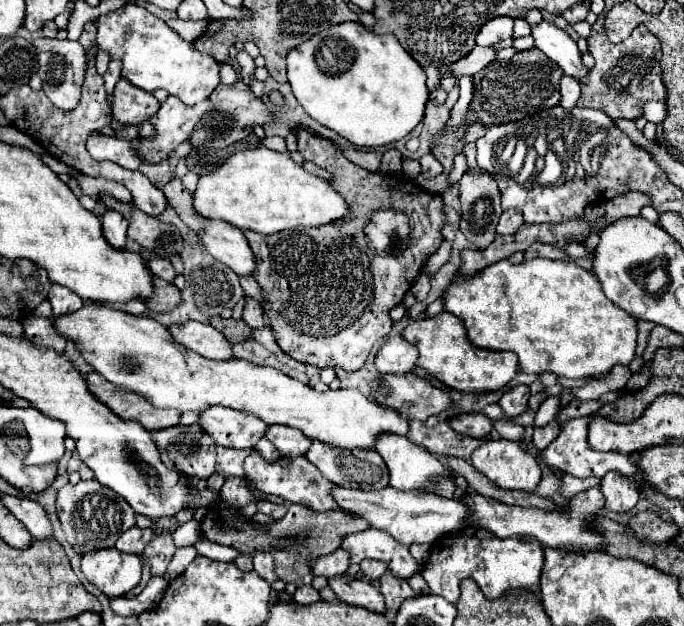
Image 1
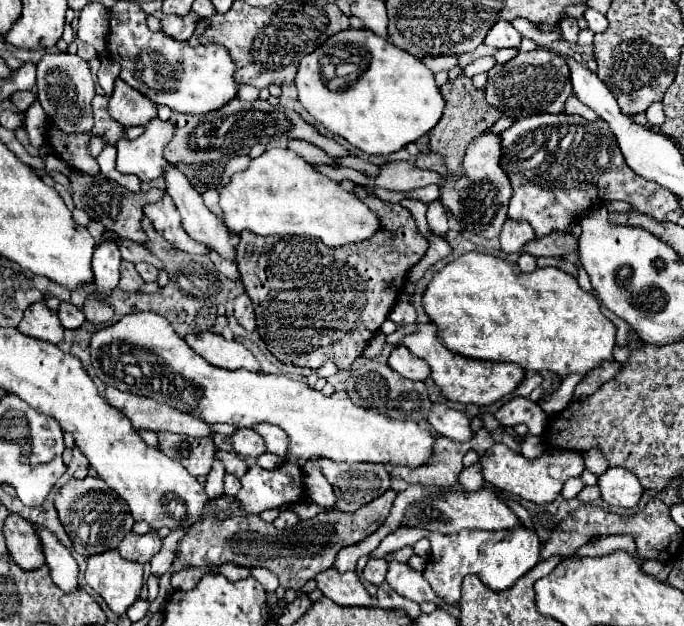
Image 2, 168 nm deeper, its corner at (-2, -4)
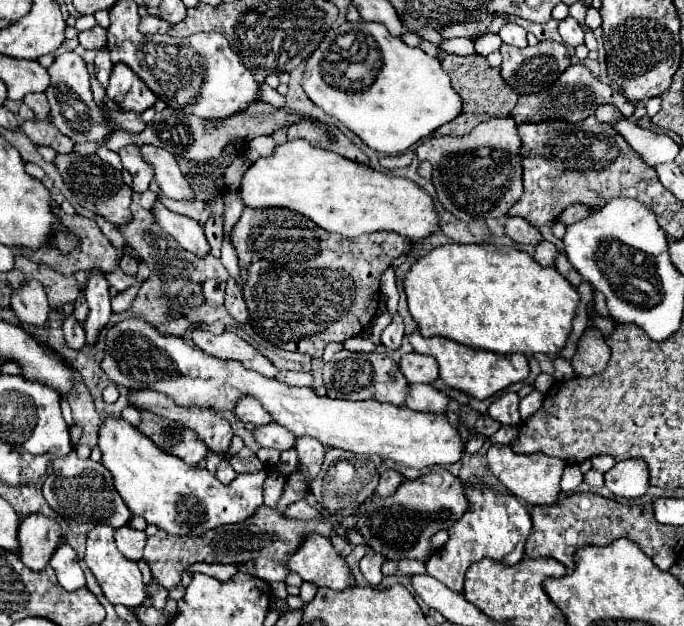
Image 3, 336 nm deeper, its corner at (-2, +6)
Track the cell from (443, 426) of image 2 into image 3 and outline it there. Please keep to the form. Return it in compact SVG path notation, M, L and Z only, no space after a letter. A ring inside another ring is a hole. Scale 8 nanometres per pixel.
M407 385L409 393L405 397L405 407L407 409L415 409L415 411L439 411L445 413L447 411L447 397L435 389L433 385Z

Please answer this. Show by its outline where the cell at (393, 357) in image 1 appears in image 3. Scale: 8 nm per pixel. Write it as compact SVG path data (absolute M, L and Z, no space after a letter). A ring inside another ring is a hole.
M419 353L403 355L399 367L409 383L433 383L439 377L437 361L431 355L419 355Z

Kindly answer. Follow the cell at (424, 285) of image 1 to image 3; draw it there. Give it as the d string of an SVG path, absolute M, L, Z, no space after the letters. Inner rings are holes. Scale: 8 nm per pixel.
M395 315L393 323L389 323L387 329L385 329L383 335L381 335L383 345L385 345L387 349L399 349L399 347L401 347L401 341L403 341L403 329L405 329L405 327L403 327L401 317Z

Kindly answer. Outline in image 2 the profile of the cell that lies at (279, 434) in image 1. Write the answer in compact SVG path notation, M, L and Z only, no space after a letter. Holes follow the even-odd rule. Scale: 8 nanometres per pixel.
M263 423L263 425L255 427L255 431L265 439L265 443L267 443L267 451L269 451L269 453L277 455L281 461L287 459L289 439L287 439L287 433L281 431L281 427L275 427L275 425Z

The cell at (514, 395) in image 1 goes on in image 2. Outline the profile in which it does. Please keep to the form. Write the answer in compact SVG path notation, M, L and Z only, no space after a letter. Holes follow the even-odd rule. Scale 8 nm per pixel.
M513 397L495 413L495 417L501 425L507 425L507 427L525 423L531 435L543 435L545 421L547 421L545 411L527 397Z

